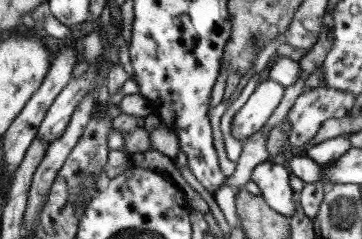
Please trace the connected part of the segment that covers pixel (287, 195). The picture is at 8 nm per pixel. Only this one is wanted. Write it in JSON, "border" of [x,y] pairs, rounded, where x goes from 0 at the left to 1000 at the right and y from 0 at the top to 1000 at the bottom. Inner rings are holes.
{"border":[[[724,674],[710,707],[710,778],[732,849],[771,900],[796,912],[809,891],[809,803],[798,782],[801,720],[790,695]]]}

